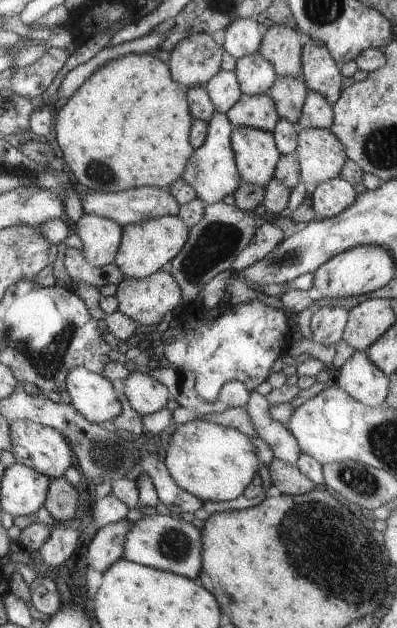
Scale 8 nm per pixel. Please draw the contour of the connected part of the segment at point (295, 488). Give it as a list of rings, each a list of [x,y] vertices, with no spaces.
[[[274,458],[267,466],[273,480],[274,492],[281,495],[302,495],[315,489],[305,474],[295,464],[287,464],[281,458]]]

